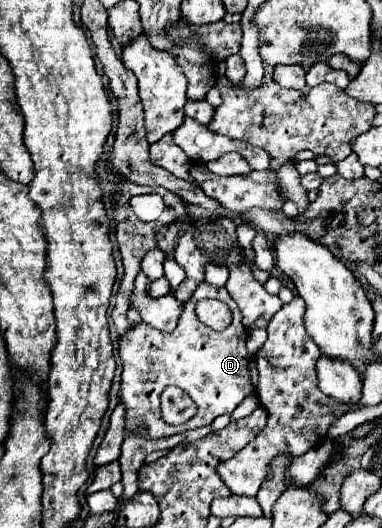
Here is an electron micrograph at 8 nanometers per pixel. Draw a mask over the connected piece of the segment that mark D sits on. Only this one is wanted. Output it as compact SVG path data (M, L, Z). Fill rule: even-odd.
M201 282L191 300L185 304L179 324L173 332L159 332L147 324L135 324L127 336L121 338L119 354L123 360L121 372L121 402L127 408L127 426L125 432L131 434L141 430L149 438L165 438L177 432L193 430L199 426L211 424L221 414L231 414L243 398L255 392L257 386L257 362L245 348L249 330L241 324L241 312L225 288L213 288L207 282ZM201 298L217 298L225 302L233 312L233 322L227 330L215 332L199 322L195 314L195 304ZM165 386L183 388L197 406L197 416L185 424L171 426L165 424L159 410L159 396Z

